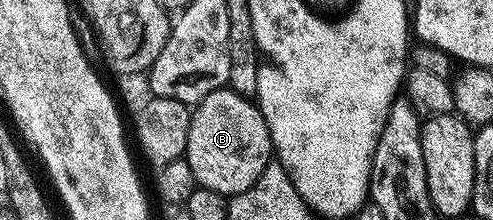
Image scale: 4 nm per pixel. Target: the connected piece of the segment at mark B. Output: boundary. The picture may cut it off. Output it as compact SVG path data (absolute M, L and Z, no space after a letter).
M230 87L218 88L216 92L200 100L194 105L189 126L189 138L185 151L185 159L194 183L200 188L208 188L220 192L228 198L238 196L240 192L249 190L257 182L257 178L273 160L271 135L267 129L265 118L259 113L258 107L248 97L238 96Z

